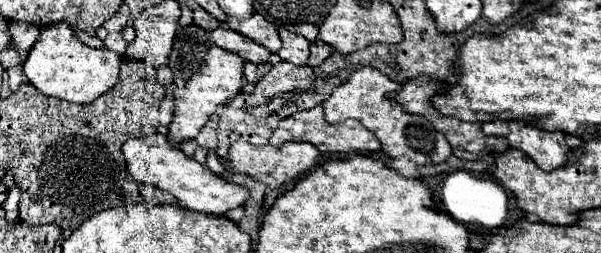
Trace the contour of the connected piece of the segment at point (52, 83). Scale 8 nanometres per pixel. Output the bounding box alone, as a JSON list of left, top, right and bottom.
[23,21,123,103]

